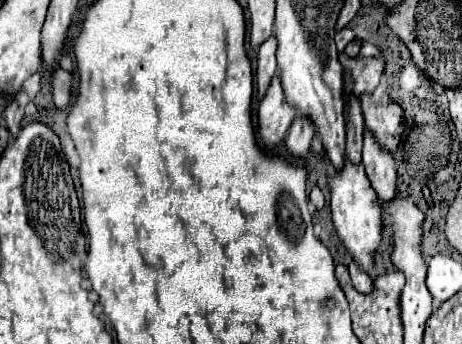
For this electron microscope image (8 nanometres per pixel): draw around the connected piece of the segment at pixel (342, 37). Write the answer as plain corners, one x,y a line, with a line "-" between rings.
349,27
339,29
337,35
335,35
335,41
337,41
337,49
339,49
339,53
341,53
341,51
345,49
345,45
351,43
353,39
355,39
355,31
353,31
353,29
349,29

